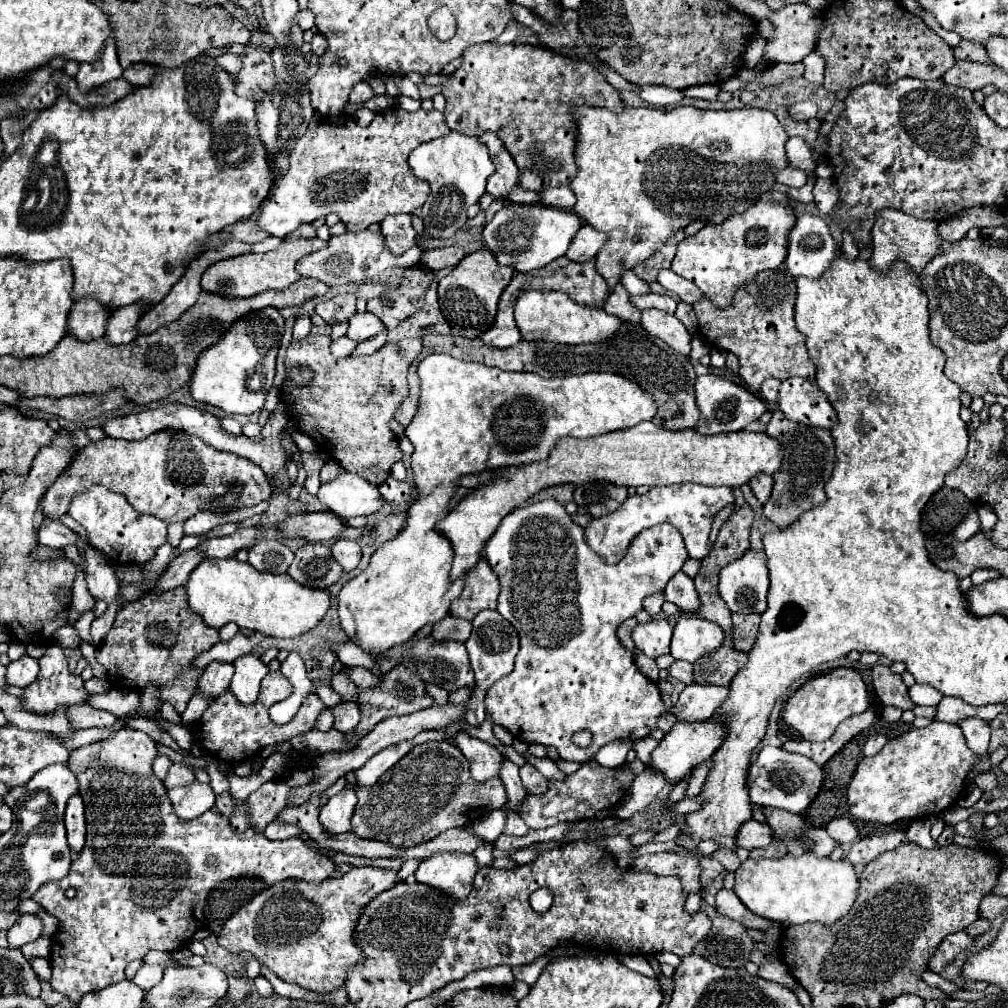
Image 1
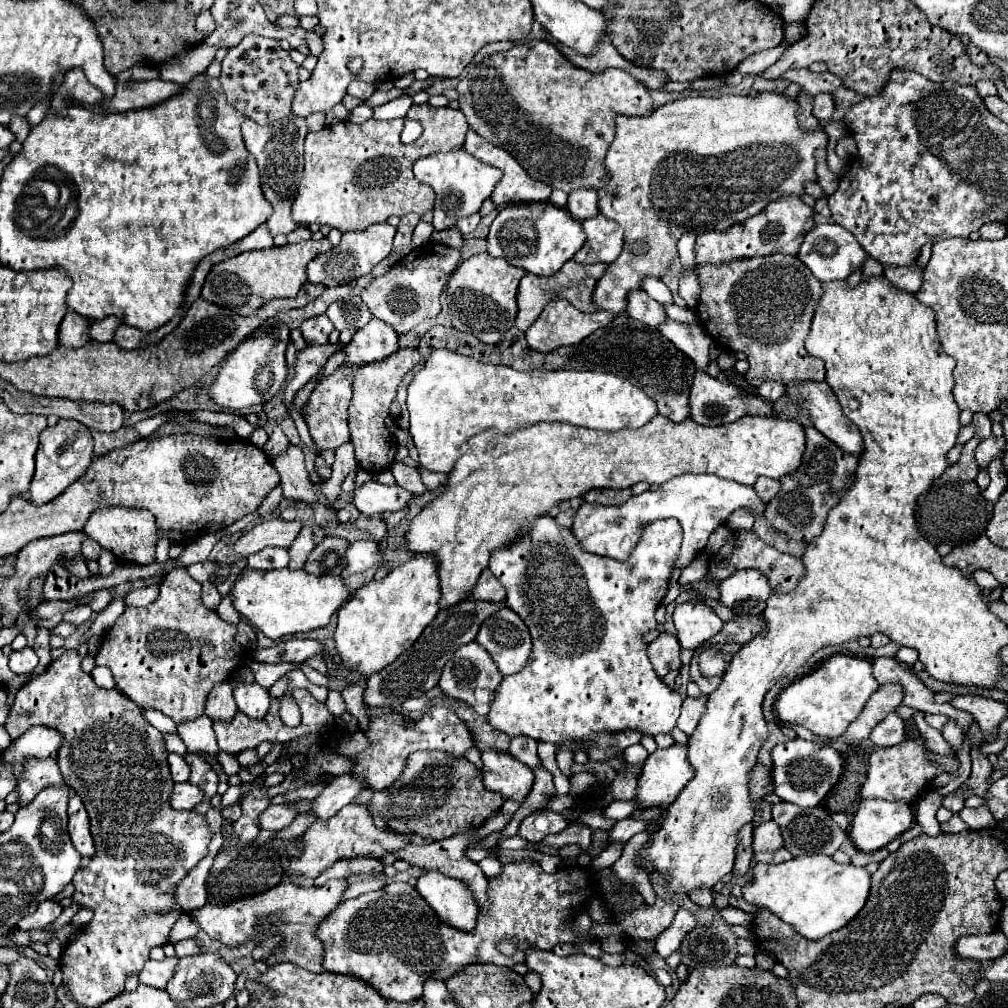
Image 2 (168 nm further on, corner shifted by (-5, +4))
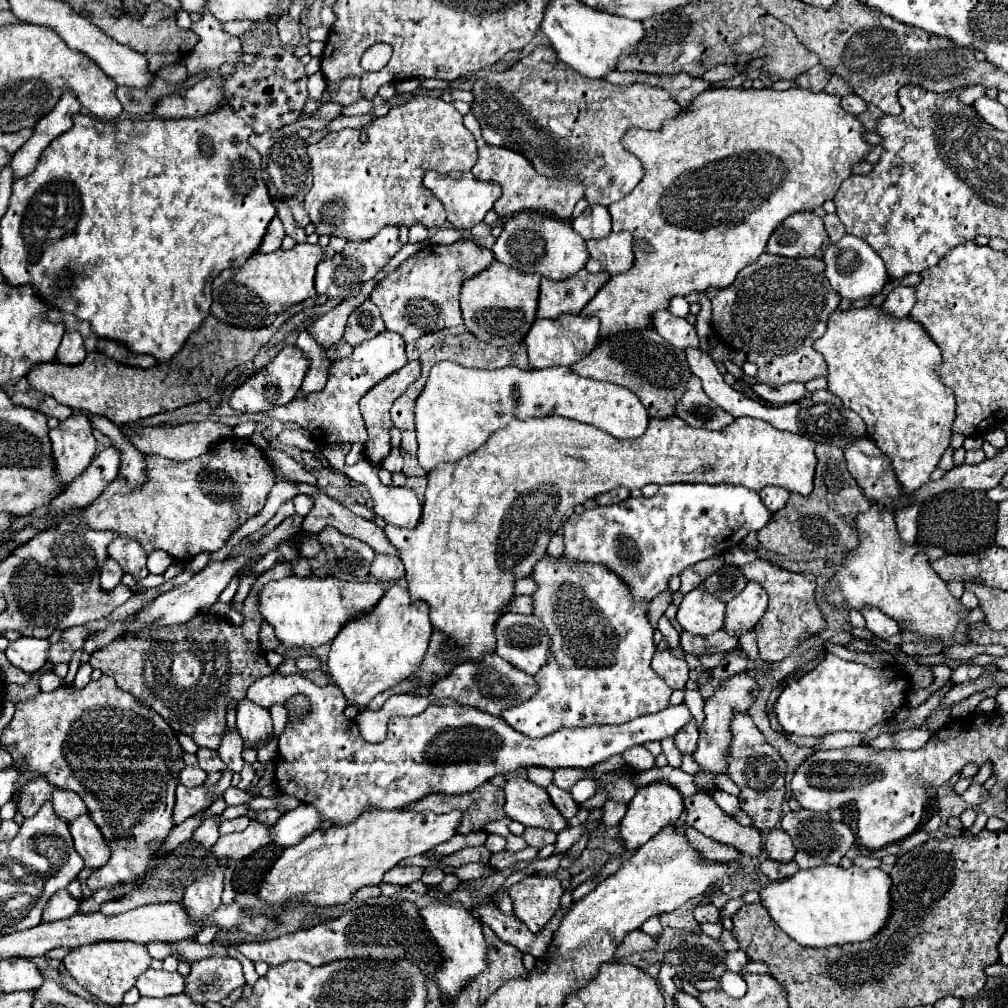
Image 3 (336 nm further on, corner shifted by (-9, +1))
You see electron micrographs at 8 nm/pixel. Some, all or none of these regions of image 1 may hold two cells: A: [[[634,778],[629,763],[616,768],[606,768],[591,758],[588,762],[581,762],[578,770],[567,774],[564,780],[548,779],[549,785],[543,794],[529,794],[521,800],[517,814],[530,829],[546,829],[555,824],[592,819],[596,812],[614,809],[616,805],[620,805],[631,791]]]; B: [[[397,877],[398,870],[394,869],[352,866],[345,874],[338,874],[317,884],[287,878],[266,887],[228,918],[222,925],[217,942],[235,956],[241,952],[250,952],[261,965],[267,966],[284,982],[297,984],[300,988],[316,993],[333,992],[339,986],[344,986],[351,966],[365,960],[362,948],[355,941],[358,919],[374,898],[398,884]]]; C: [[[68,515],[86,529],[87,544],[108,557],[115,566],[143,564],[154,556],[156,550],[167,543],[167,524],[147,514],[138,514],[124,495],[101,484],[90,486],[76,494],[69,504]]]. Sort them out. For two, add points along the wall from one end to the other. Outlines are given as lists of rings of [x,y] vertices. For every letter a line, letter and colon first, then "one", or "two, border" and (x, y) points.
A: one
B: one
C: one

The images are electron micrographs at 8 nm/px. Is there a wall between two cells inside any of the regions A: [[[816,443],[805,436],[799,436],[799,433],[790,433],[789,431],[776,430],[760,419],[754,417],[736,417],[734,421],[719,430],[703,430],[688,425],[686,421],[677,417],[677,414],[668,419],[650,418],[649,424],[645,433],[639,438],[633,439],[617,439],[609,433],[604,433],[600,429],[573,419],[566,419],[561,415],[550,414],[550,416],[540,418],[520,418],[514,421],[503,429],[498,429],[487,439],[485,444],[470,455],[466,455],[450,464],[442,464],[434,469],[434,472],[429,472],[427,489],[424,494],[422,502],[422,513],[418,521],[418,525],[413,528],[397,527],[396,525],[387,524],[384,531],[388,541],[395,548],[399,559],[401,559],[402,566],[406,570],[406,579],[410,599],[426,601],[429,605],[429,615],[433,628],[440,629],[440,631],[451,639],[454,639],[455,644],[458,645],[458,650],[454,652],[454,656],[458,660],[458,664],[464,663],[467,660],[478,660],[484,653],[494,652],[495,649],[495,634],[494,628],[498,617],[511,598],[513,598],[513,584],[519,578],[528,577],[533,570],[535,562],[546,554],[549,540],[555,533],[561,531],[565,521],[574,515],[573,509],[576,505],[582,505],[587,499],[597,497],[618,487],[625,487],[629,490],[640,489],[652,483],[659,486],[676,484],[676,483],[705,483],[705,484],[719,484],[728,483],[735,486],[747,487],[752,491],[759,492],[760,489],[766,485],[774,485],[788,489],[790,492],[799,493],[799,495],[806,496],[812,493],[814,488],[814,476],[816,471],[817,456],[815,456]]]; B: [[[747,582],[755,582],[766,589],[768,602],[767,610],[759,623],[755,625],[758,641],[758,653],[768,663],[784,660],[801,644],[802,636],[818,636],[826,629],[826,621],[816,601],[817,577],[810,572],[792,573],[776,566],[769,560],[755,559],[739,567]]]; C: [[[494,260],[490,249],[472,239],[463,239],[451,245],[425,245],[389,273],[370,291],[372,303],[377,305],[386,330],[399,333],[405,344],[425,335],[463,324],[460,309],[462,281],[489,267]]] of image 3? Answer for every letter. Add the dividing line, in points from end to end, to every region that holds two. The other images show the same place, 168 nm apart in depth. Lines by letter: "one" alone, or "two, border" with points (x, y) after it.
A: one
B: one
C: one

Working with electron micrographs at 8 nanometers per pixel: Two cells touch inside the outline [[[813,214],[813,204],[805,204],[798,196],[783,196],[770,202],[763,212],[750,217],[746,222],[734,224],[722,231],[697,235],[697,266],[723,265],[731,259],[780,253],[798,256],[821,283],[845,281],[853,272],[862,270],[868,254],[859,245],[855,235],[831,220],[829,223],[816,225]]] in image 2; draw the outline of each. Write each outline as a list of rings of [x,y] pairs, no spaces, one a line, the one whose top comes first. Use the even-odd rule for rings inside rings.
[[[783,196],[770,202],[763,212],[750,217],[748,221],[734,224],[722,231],[709,231],[697,235],[695,250],[698,265],[723,265],[731,259],[768,256],[780,253],[798,256],[803,239],[816,225],[813,204],[802,202],[798,196]]]
[[[831,220],[829,223],[815,225],[803,239],[798,252],[798,258],[821,283],[847,280],[853,272],[863,269],[867,257],[867,252],[859,245],[855,235]]]

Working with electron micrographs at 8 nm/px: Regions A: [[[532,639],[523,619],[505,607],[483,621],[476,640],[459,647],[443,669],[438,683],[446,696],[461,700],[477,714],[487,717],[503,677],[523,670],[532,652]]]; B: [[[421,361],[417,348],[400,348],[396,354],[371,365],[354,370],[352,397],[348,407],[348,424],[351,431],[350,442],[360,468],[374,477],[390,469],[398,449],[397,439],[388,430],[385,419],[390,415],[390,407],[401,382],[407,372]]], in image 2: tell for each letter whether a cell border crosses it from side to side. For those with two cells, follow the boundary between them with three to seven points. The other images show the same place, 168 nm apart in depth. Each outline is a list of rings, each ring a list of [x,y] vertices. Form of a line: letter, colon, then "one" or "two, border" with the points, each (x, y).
A: two, border (474, 641), (488, 653), (503, 676)
B: one

